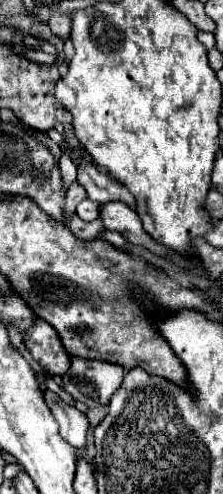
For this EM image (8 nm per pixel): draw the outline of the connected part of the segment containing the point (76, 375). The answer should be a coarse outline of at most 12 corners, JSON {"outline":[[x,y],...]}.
{"outline":[[72,356],[62,380],[96,408],[120,388],[122,366]]}

